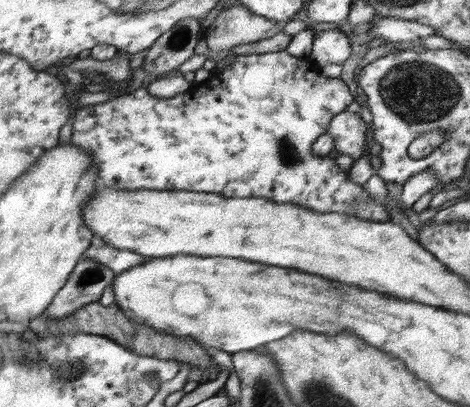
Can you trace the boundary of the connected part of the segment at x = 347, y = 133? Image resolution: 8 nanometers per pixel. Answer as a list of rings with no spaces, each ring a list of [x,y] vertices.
[[[344,110],[334,115],[328,124],[328,133],[340,153],[350,155],[354,161],[366,151],[367,125],[358,112]]]

